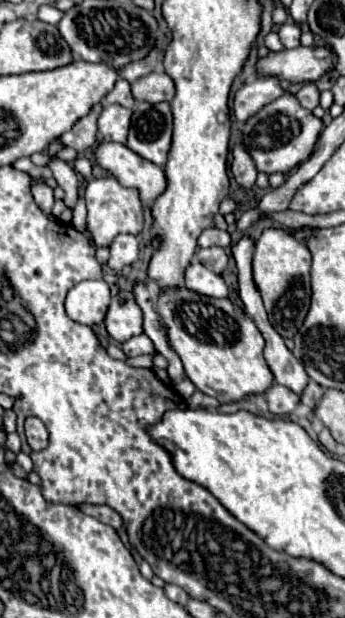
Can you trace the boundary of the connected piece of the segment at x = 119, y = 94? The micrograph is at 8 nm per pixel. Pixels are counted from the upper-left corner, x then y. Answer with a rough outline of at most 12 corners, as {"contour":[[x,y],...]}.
{"contour":[[120,78],[106,94],[106,104],[134,108],[130,84]]}

